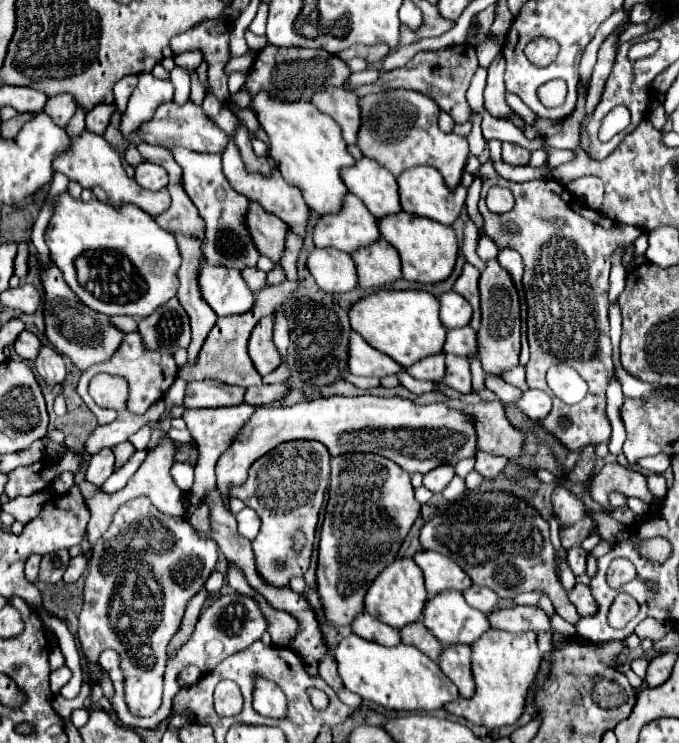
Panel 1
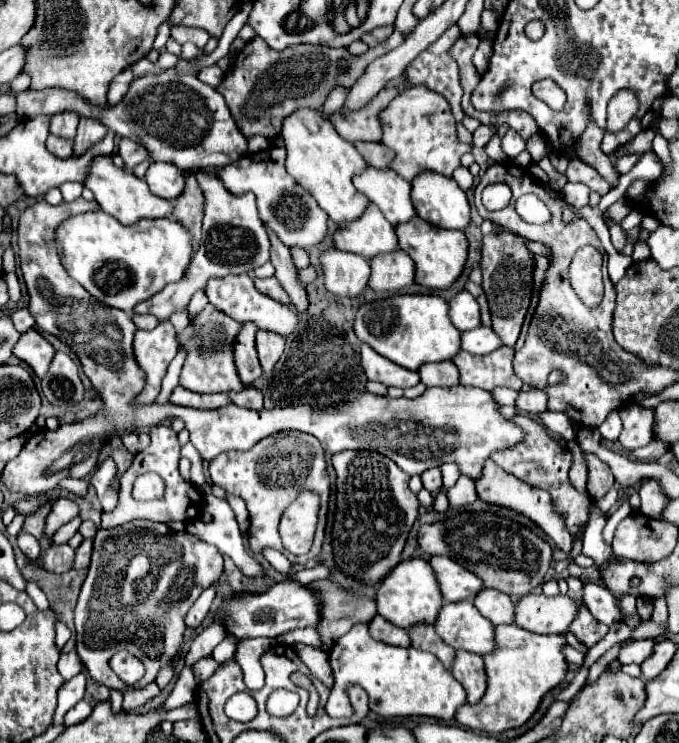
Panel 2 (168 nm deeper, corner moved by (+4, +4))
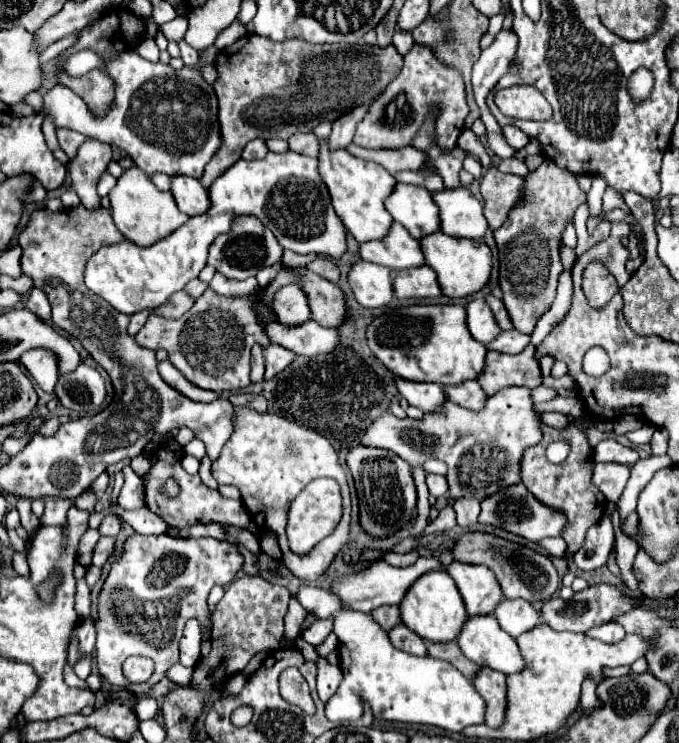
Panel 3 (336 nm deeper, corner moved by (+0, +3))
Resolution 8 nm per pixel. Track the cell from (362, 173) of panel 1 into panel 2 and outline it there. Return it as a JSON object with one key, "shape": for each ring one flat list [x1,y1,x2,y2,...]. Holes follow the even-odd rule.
{"shape":[[369,166,365,174,353,178,353,184,373,204,377,204,377,208,393,226,409,222,417,216,415,206,411,202,411,184,397,176,393,170,381,172]]}

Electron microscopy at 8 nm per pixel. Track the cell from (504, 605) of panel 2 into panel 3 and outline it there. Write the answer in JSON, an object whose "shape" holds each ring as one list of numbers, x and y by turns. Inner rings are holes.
{"shape":[[501,599,493,611,499,627,509,635,517,637,539,623,539,613,525,599]]}

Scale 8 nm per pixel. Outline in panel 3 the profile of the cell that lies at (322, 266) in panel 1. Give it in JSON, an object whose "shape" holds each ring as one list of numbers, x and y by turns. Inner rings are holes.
{"shape":[[359,261,351,265,347,279,357,303,367,309,387,305,393,297,393,277,389,267]]}

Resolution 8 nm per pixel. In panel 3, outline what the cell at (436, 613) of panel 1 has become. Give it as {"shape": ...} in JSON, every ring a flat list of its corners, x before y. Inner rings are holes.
{"shape":[[471,615,471,631,457,635,461,653,477,665,491,667,505,675,523,669,523,657,511,635,507,635,493,615]]}

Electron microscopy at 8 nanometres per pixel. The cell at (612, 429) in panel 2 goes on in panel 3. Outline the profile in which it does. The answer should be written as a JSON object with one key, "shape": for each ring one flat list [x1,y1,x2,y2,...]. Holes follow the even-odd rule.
{"shape":[[649,425,649,427,643,427,643,429,639,429,639,431,629,431,629,433,625,433,625,437,627,437,633,445,645,445,645,443,651,441,653,431,655,431,655,427]]}

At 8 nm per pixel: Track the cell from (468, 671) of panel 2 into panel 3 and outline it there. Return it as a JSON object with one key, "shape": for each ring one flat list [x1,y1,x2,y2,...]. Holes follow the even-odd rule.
{"shape":[[481,667,473,679,473,685,485,699,485,723,489,727,499,727,505,713,505,675,499,671,489,671,489,667]]}

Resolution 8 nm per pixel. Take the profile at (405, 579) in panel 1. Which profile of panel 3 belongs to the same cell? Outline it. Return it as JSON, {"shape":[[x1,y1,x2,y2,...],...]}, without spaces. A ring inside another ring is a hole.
{"shape":[[429,571,409,587,405,599,399,603,401,621,419,637,429,641,453,641,467,617,461,595,453,583,453,579,445,571]]}

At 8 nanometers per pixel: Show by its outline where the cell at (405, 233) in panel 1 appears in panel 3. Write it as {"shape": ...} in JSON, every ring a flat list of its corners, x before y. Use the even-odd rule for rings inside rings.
{"shape":[[437,231,433,235,425,235,425,239,421,239,419,243,425,251,425,265,429,265,437,273,437,281,443,295,453,299,467,297,487,285,491,273,491,251,483,241,457,239]]}

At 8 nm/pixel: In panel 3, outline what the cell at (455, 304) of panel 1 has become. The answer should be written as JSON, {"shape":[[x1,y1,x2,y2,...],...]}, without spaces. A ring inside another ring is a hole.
{"shape":[[471,299,465,305,465,311,467,311,467,327,469,327,469,333,479,343,485,345,485,343,493,341,501,333,501,329,495,323,495,317,493,317,491,309,487,307,487,303,483,299]]}

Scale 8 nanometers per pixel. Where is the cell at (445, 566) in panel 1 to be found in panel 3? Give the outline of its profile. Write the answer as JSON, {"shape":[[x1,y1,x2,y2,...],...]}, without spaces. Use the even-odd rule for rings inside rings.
{"shape":[[451,561,449,565,463,565,463,567,445,567,445,571,453,577,463,597,467,613,469,615,493,613,493,609,503,597,493,571,483,565,465,565,459,561]]}

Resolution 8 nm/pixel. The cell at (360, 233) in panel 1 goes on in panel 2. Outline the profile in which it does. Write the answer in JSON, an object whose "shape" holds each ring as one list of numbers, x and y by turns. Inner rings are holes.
{"shape":[[369,204,369,210,365,210,365,218,359,218,349,226,339,226,339,230,333,236,333,242,335,248,359,254,365,260,399,250,395,228,373,204]]}

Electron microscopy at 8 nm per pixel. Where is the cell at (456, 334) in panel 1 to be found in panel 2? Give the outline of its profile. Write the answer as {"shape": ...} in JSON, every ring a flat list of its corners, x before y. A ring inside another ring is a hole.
{"shape":[[479,326,477,330,461,334,461,340,463,340,461,344,463,350,471,354,489,354,503,346,501,338,493,332,493,328,485,328,485,326]]}

